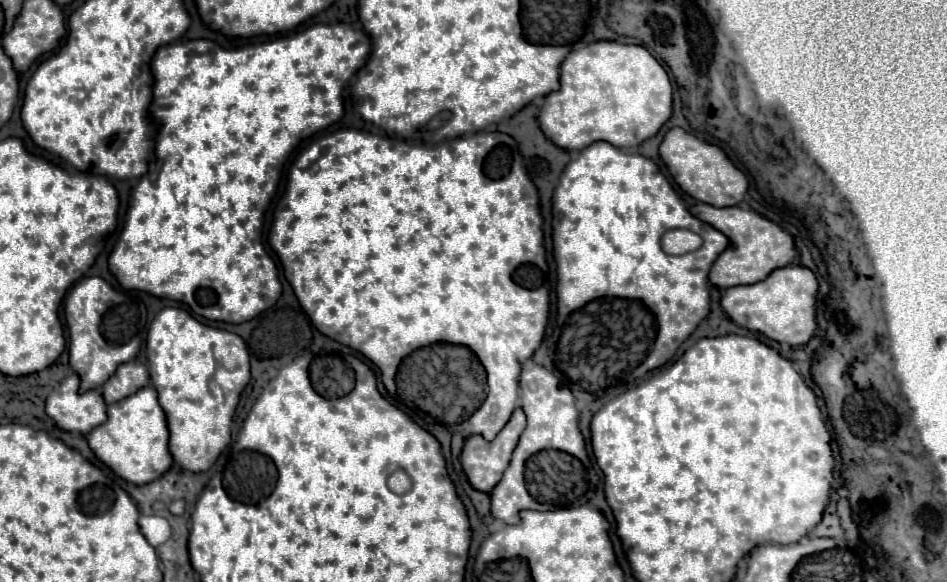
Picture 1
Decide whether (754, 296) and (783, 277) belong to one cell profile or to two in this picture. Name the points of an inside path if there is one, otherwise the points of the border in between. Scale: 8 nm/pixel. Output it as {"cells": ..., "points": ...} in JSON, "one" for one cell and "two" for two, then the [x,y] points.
{"cells":"one","points":[[767,284]]}

